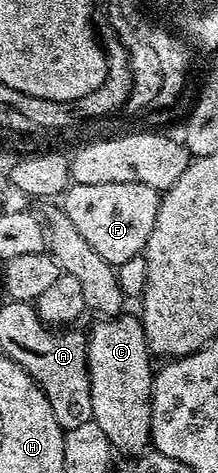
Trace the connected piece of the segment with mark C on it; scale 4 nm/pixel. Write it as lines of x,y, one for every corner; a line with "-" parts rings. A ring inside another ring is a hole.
136,314
105,316
96,322
86,332
92,421
98,430
102,430
102,434
106,434
117,453
143,453
149,447
152,435
150,414
154,375
154,357
148,351
144,326

